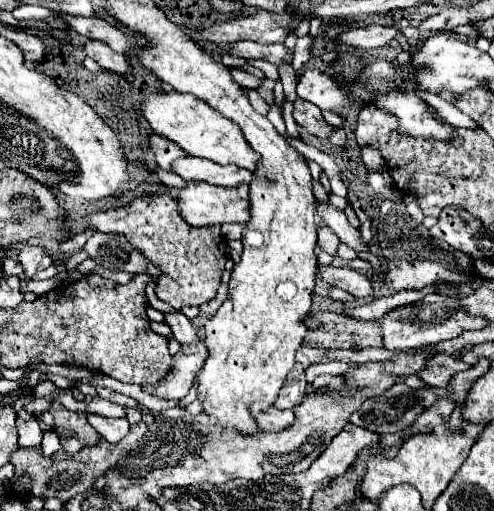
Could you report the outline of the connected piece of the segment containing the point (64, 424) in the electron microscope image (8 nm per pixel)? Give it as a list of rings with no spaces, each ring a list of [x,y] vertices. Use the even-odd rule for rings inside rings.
[[[51,403],[49,411],[55,417],[53,431],[59,435],[61,445],[63,449],[67,449],[67,453],[77,453],[79,449],[93,447],[99,443],[101,435],[89,425],[87,413],[67,411],[59,403]]]

